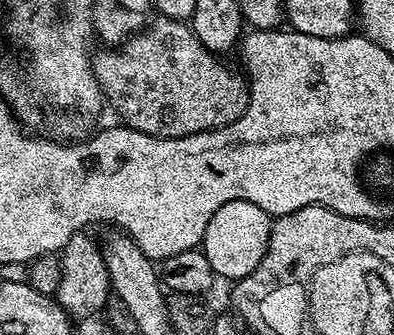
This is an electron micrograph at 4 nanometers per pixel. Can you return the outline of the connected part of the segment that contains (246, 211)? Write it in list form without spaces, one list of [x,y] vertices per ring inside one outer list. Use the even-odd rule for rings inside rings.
[[[243,199],[228,201],[228,205],[220,205],[220,209],[212,213],[212,221],[208,221],[208,229],[204,233],[200,249],[208,257],[208,265],[212,265],[219,280],[243,279],[248,277],[248,273],[252,273],[252,269],[256,269],[256,265],[260,265],[268,249],[271,222],[271,215],[264,213],[260,205]]]

